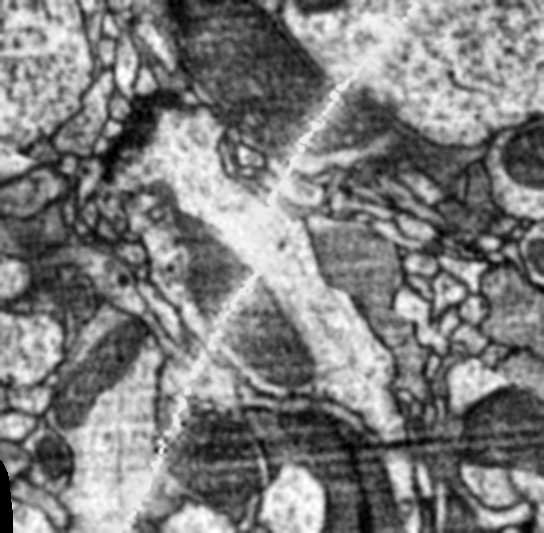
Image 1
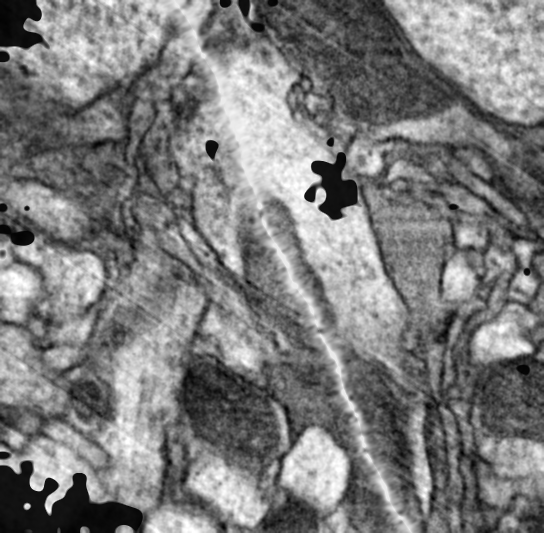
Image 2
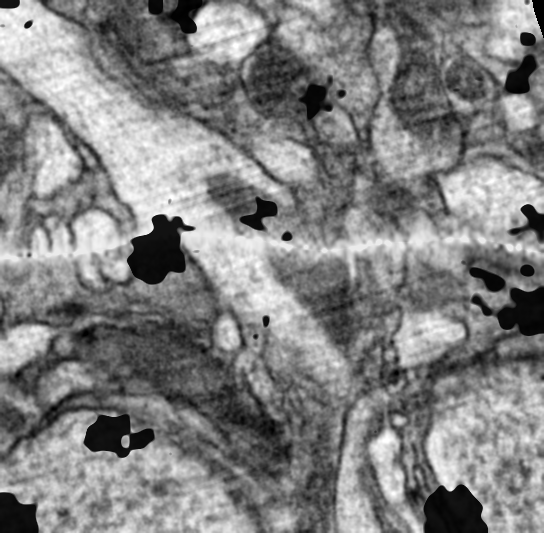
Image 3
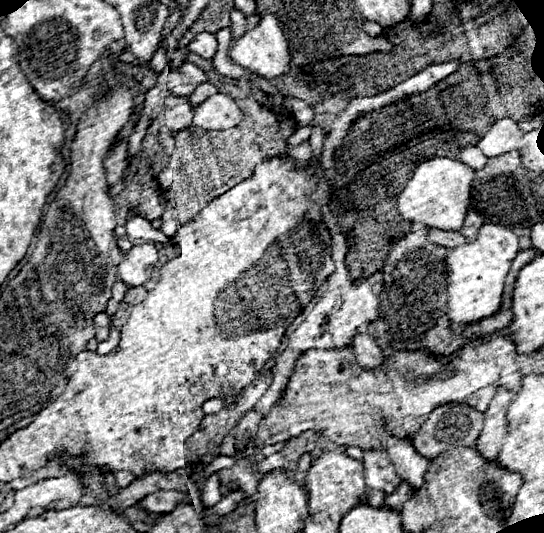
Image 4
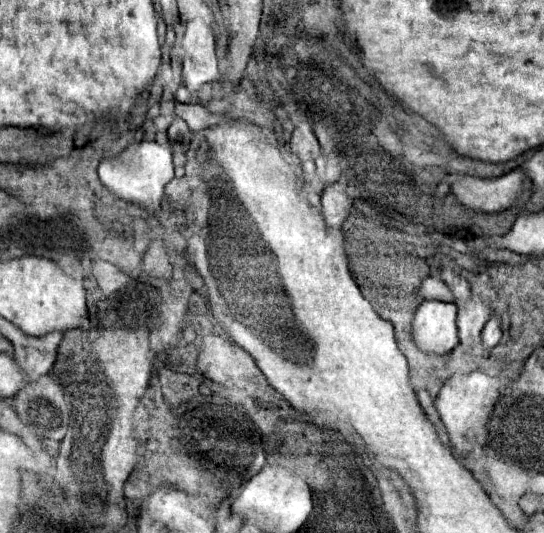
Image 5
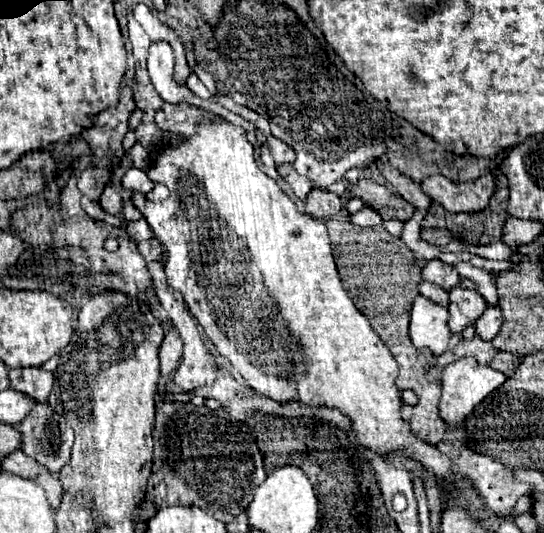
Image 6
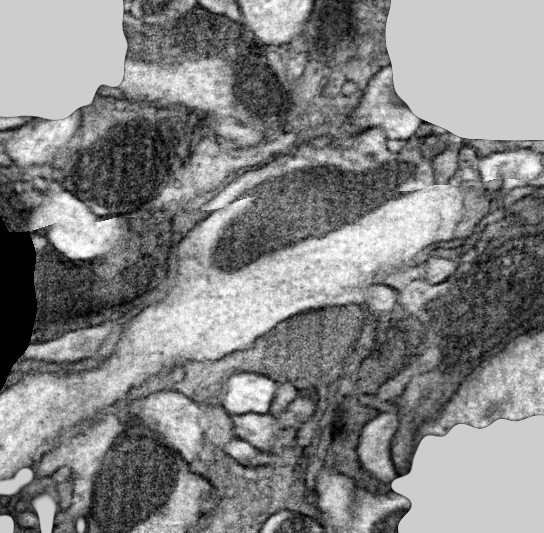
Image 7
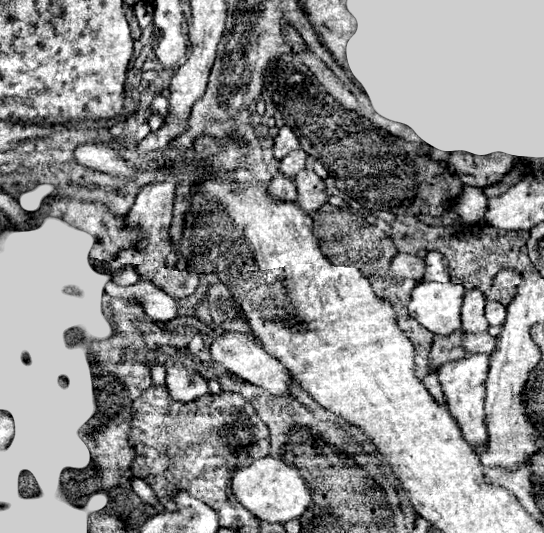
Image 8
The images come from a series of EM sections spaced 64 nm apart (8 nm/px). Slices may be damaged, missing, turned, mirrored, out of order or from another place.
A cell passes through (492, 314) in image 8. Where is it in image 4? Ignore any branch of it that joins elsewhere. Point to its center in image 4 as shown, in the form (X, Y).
(204, 44)

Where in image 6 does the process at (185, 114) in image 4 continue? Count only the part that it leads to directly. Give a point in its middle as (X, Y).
(436, 273)

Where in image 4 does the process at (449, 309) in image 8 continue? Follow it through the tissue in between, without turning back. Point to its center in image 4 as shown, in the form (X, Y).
(221, 111)

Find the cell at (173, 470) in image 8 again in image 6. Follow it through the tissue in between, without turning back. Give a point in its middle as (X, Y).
(206, 458)

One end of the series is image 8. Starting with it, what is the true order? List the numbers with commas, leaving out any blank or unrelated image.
8, 3, 5, 7, 6, 1, 2, 4

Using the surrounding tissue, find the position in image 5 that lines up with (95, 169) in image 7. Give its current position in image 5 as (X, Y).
(218, 466)

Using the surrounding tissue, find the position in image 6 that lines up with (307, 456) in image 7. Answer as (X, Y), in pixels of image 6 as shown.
(484, 262)

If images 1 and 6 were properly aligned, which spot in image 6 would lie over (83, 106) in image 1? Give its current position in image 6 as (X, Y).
(112, 94)

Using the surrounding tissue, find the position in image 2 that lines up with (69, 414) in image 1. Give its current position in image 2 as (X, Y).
(105, 354)

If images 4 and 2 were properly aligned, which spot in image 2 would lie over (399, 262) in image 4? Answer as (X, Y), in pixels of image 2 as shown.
(265, 408)

